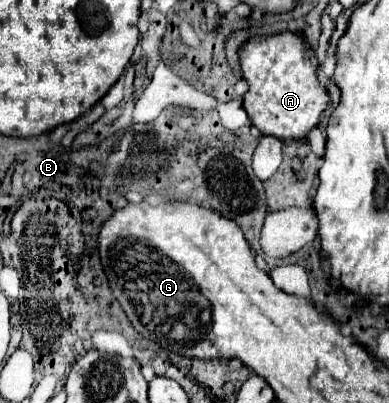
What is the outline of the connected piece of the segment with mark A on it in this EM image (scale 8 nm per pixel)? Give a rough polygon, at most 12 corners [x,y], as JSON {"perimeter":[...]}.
{"perimeter":[[301,35],[253,37],[243,107],[263,135],[303,139],[331,97]]}

